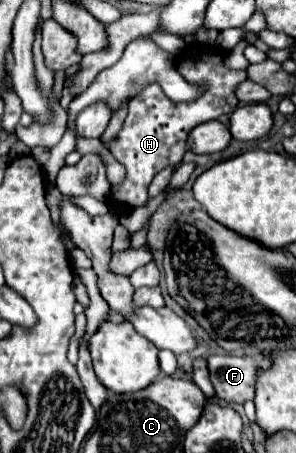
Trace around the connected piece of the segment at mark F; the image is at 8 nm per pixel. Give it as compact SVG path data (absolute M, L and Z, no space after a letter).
M262 352L244 356L210 356L208 370L218 398L244 404L256 396L256 378L268 370L272 360Z

